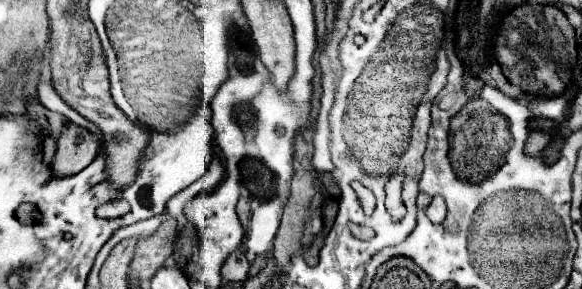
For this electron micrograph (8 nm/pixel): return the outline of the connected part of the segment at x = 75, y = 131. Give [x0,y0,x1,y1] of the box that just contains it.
[53,122,99,176]

